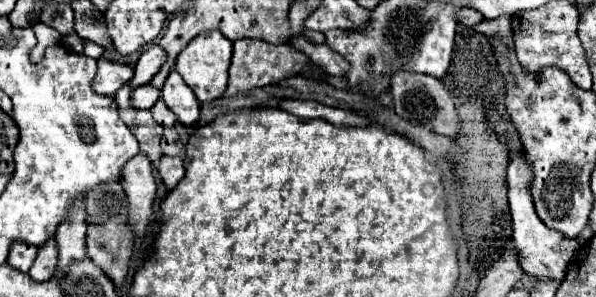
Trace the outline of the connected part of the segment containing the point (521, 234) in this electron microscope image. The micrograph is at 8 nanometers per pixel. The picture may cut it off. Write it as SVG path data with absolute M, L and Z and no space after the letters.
M520 153L516 159L508 165L508 201L510 201L510 213L512 213L512 227L514 227L514 247L520 253L520 265L522 269L536 279L558 279L562 281L566 275L566 267L580 249L574 239L566 239L560 231L548 229L536 215L534 203L530 197L530 165L526 163L524 155Z

